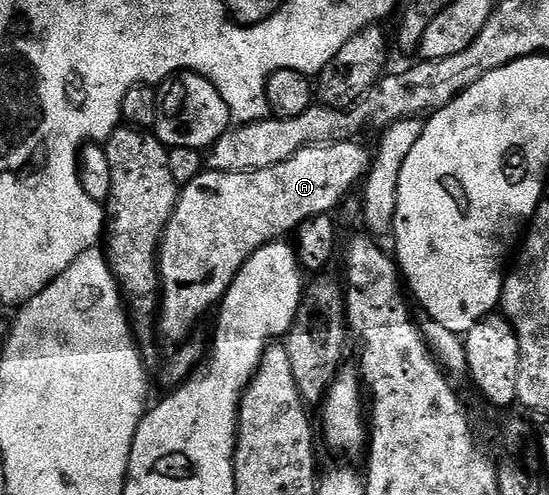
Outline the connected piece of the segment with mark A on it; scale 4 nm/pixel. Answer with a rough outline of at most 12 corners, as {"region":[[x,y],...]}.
{"region":[[356,140],[180,189],[158,332],[179,345],[264,244],[335,213]]}

